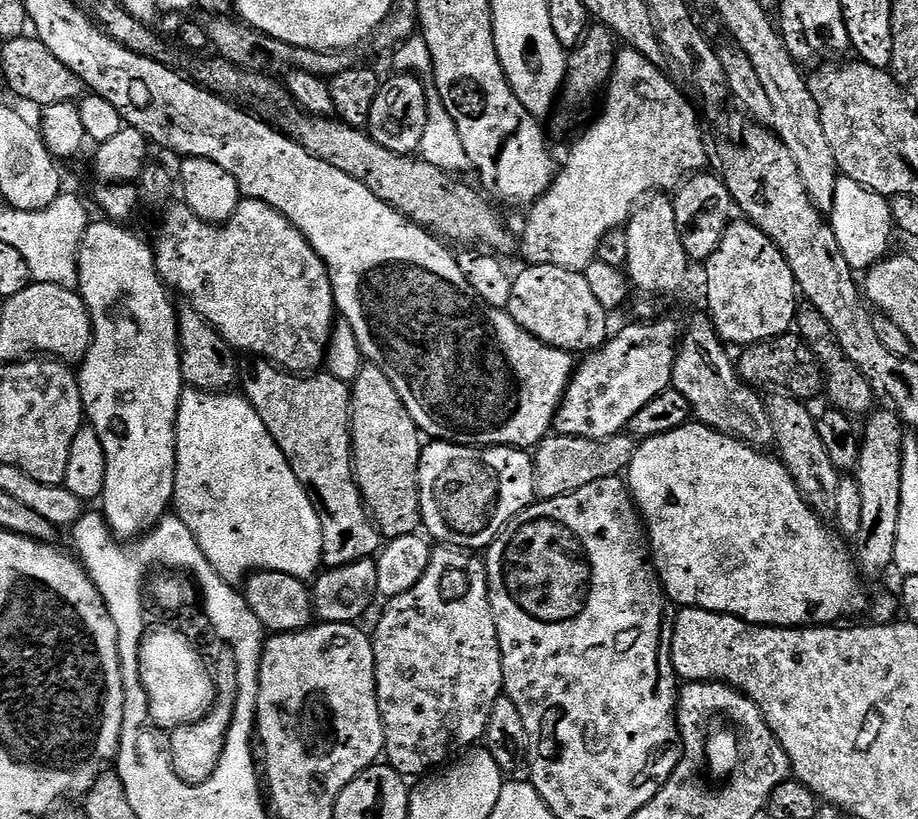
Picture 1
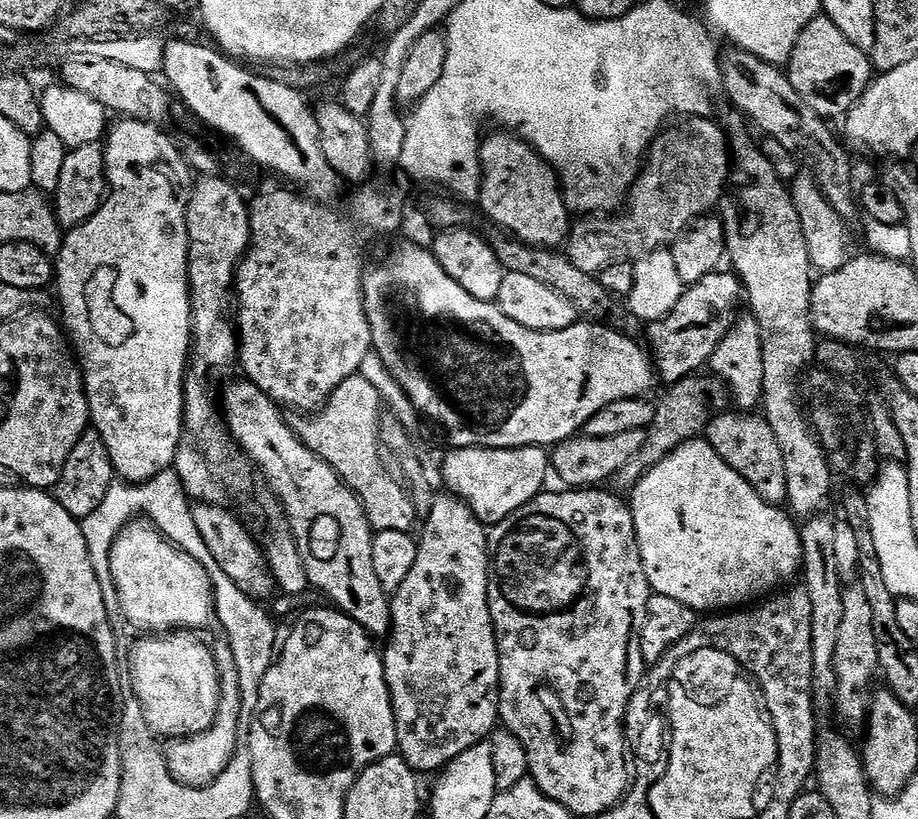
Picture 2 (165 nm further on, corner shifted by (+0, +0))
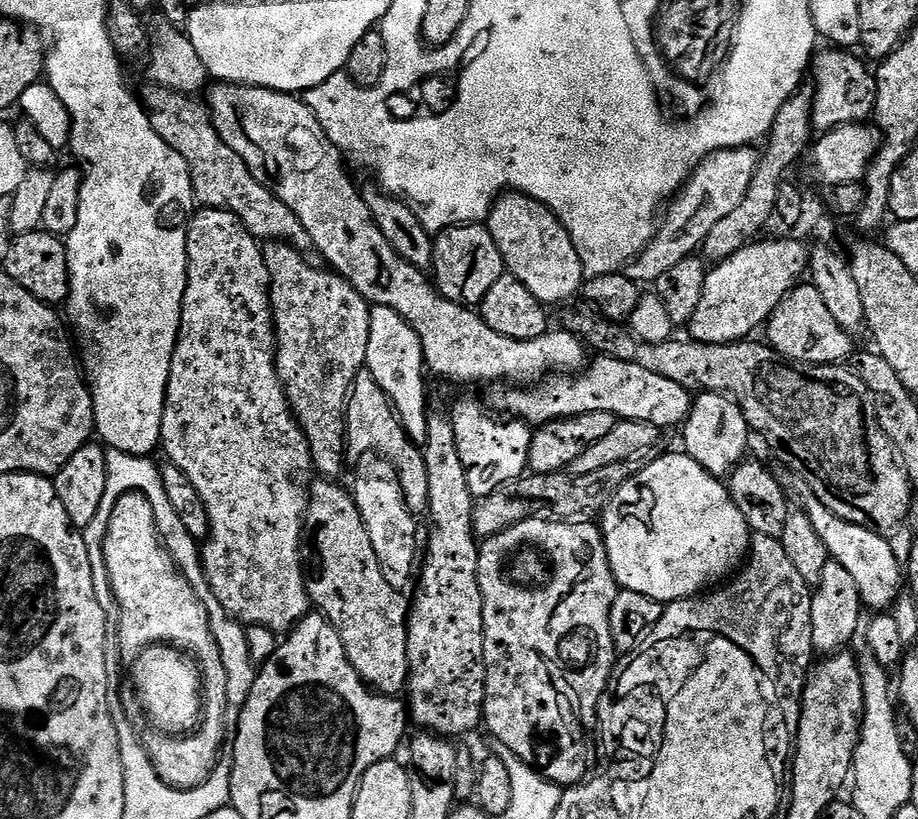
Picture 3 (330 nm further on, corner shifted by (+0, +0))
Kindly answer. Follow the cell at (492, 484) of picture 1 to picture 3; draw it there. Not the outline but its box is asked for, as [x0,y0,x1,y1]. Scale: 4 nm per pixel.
[450,400,533,498]

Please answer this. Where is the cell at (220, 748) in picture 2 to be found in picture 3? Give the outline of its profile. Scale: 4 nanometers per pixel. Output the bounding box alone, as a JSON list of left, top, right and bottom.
[104,492,228,792]

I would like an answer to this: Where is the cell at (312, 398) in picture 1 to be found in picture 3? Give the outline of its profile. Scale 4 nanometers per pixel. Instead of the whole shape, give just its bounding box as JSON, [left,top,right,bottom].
[348,370,430,514]

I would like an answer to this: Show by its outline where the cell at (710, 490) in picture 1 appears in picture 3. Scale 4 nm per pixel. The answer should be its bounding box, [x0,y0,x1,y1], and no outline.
[602,450,754,602]

